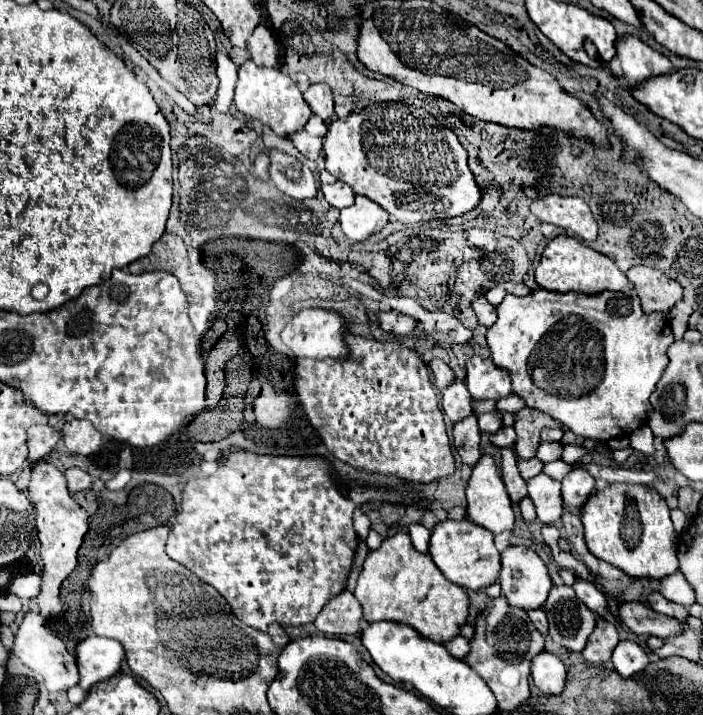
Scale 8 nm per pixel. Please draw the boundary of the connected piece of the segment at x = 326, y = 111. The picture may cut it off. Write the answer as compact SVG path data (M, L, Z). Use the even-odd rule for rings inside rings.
M311 85L305 93L303 93L307 105L311 107L311 111L315 115L319 115L323 121L331 121L335 115L333 115L333 95L331 95L331 89L327 85Z

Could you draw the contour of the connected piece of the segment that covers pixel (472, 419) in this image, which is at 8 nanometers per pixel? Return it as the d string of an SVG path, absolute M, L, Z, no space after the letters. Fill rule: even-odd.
M469 415L453 425L453 445L463 463L473 465L481 457L479 439L481 431L477 427L477 415Z

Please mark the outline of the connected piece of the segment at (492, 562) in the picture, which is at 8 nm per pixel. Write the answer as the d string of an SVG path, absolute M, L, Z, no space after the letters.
M441 521L431 533L429 555L441 573L463 589L485 589L497 581L501 571L501 557L493 543L493 533L471 521Z

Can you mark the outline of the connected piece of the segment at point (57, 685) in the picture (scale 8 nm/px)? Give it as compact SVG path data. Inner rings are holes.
M29 611L25 615L25 623L21 623L21 629L17 633L17 639L15 639L15 645L13 645L13 653L21 659L21 661L27 661L29 666L34 671L43 672L43 667L49 667L49 691L51 693L59 693L59 691L67 691L71 687L77 685L79 681L79 673L77 673L77 663L73 659L73 655L69 655L65 643L49 633L49 629L45 627L45 619L37 613L37 611ZM30 663L39 663L40 668L35 668Z

